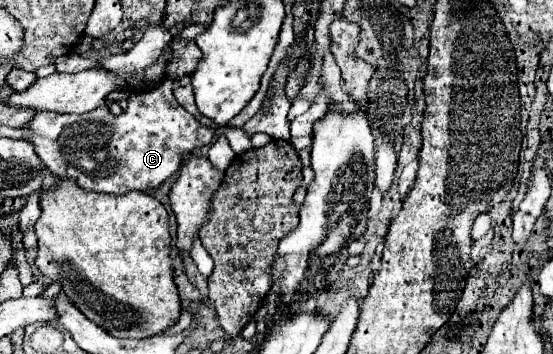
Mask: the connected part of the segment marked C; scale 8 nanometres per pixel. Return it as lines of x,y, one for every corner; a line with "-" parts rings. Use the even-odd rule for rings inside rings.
172,80
154,90
132,92
120,116
114,116
106,104
88,114
36,112
22,128
30,130
28,142
34,144
36,154
54,176
74,178
82,188
106,194
158,188
180,168
184,154
208,146
216,134
176,102

